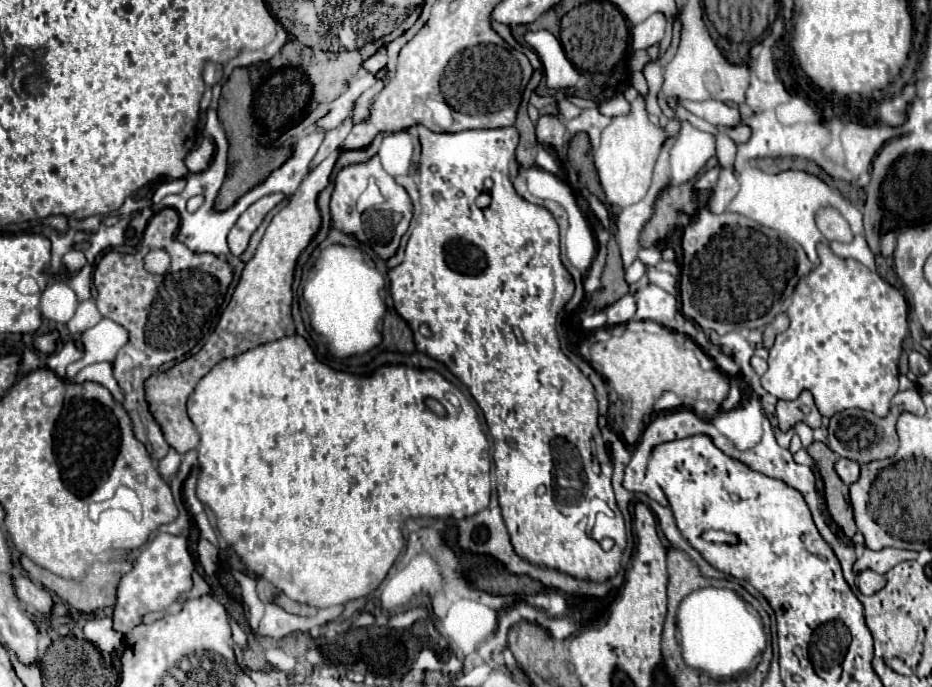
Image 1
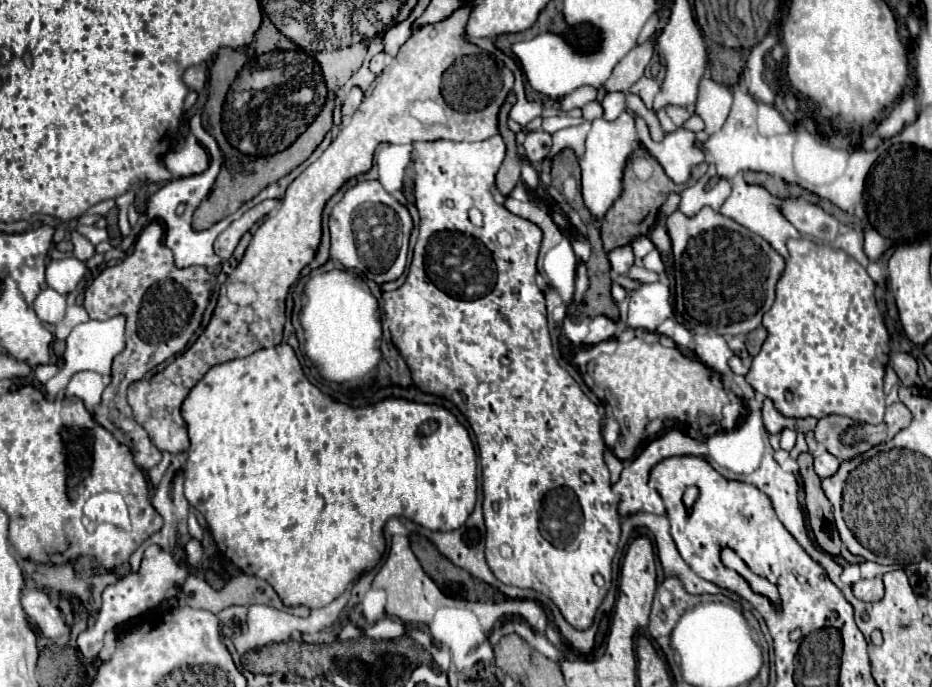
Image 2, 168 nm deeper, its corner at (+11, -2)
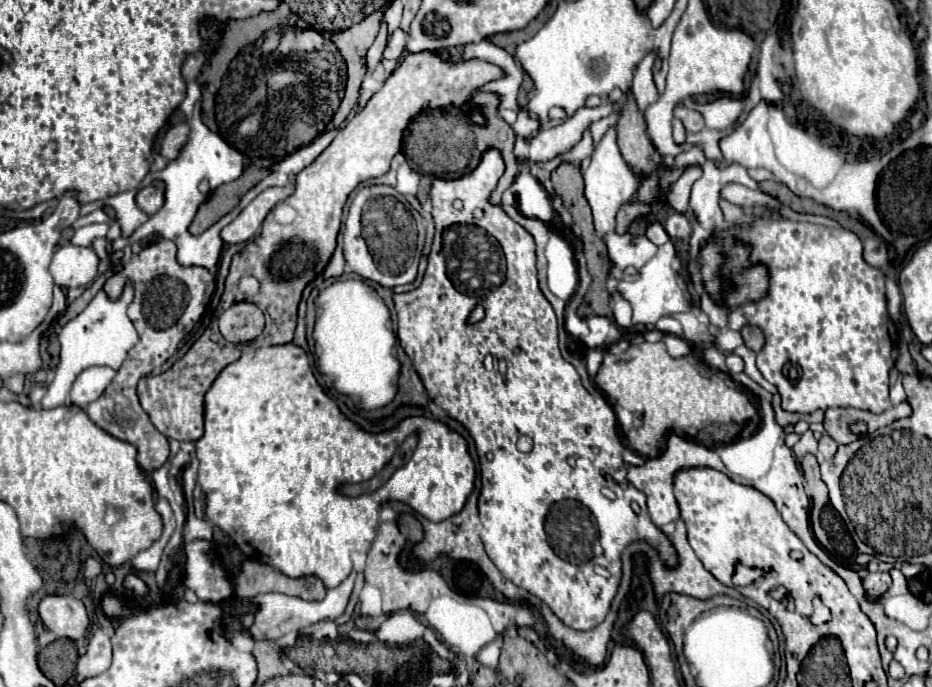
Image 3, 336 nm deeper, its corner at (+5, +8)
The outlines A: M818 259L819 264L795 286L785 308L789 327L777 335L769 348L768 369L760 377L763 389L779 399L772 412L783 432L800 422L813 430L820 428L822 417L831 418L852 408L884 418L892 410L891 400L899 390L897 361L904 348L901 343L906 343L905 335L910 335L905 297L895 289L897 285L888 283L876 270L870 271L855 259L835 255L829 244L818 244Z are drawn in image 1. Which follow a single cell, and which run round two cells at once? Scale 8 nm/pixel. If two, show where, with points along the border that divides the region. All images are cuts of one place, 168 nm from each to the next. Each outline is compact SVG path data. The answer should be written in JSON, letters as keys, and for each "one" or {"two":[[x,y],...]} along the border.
{"A":{"two":[[779,400],[792,400],[806,389],[811,394],[813,402],[822,416]]}}

